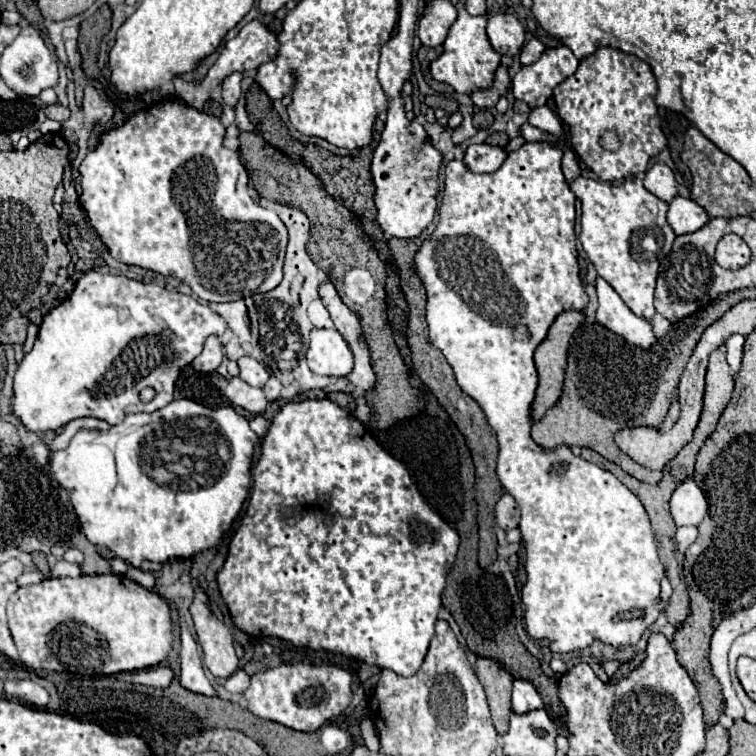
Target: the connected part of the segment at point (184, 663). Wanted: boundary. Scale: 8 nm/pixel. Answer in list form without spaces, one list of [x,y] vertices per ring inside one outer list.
[[[179,620],[181,624],[181,674],[179,674],[179,682],[183,688],[197,692],[197,694],[205,694],[205,696],[215,696],[215,688],[209,684],[205,672],[203,672],[203,664],[201,664],[201,656],[197,650],[197,642],[193,640],[193,636],[187,630],[185,620]]]

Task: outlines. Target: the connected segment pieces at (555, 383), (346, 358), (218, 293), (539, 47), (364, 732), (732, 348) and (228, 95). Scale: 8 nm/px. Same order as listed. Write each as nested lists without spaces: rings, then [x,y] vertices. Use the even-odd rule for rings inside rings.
[[[561,312],[555,322],[549,328],[547,338],[541,342],[541,346],[537,346],[535,354],[533,354],[533,362],[537,368],[537,376],[539,376],[539,384],[535,390],[535,400],[531,404],[531,418],[539,420],[561,396],[561,388],[563,388],[563,374],[567,368],[567,348],[569,348],[569,340],[573,336],[573,332],[577,330],[577,326],[583,322],[583,312]]]
[[[313,324],[315,330],[311,330],[311,342],[309,342],[309,350],[307,350],[307,364],[311,368],[311,372],[321,374],[321,376],[347,376],[353,370],[353,354],[347,346],[347,342],[343,340],[343,336],[337,330],[317,330],[317,326]]]
[[[163,100],[161,104],[155,104],[149,110],[143,110],[139,114],[135,114],[133,118],[129,118],[123,126],[109,130],[107,134],[103,134],[101,144],[89,152],[85,156],[85,160],[79,166],[81,172],[81,196],[79,202],[85,208],[91,226],[97,230],[99,238],[103,240],[103,244],[109,248],[109,254],[121,262],[121,264],[133,264],[133,266],[141,266],[145,270],[153,270],[157,274],[163,276],[175,276],[181,282],[189,284],[191,290],[207,300],[207,302],[233,302],[233,300],[241,300],[241,298],[249,298],[253,294],[261,294],[261,292],[269,292],[273,290],[281,278],[283,278],[283,258],[285,258],[285,246],[287,246],[287,228],[285,224],[279,220],[279,216],[271,210],[265,210],[263,206],[259,206],[247,192],[247,182],[249,182],[249,174],[239,158],[239,152],[229,150],[223,146],[223,136],[225,136],[225,126],[219,122],[219,118],[199,112],[179,100]],[[191,236],[199,236],[199,274],[195,268],[195,258],[191,252]]]
[[[531,38],[531,40],[521,48],[521,54],[519,54],[521,64],[523,64],[523,66],[527,66],[527,64],[537,62],[537,58],[541,56],[541,52],[543,52],[543,50],[545,50],[545,46],[543,46],[537,38]]]
[[[363,720],[359,726],[361,726],[361,736],[365,740],[365,746],[369,746],[369,750],[377,750],[379,748],[379,738],[377,738],[373,722],[371,720]]]
[[[733,334],[733,336],[725,342],[725,348],[727,348],[727,362],[729,362],[729,366],[731,366],[733,372],[739,372],[739,368],[741,368],[743,342],[745,342],[745,336],[741,336],[741,334]]]
[[[233,72],[229,74],[225,80],[223,80],[223,100],[229,104],[229,106],[235,106],[239,96],[241,96],[241,72]]]

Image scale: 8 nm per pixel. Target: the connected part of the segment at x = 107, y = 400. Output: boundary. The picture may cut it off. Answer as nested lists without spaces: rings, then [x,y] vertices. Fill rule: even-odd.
[[[85,272],[73,294],[53,308],[39,326],[39,336],[29,354],[23,356],[13,376],[13,414],[27,432],[59,430],[67,422],[83,416],[101,418],[109,424],[119,424],[131,412],[153,412],[173,400],[175,380],[187,364],[201,354],[207,336],[221,336],[227,322],[209,306],[181,292],[169,292],[157,284],[127,280],[121,274]],[[169,324],[177,324],[177,332]],[[153,386],[157,396],[153,402],[139,402],[139,390]]]

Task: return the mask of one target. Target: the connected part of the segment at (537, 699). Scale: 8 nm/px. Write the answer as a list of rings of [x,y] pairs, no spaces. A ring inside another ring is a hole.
[[[517,678],[513,684],[513,710],[517,714],[525,714],[531,710],[543,708],[543,700],[537,692],[537,688],[523,678]]]

